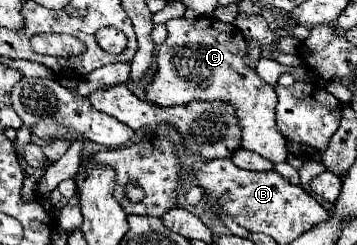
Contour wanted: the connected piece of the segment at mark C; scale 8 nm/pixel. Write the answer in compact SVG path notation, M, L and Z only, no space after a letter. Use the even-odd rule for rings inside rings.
M194 17L194 19L172 19L168 21L168 39L160 45L160 51L156 55L158 63L158 73L154 75L154 81L146 87L146 95L150 101L162 107L172 107L172 105L188 105L190 101L228 101L236 107L236 121L242 131L242 147L248 151L254 151L262 155L264 159L276 163L286 161L288 149L286 149L286 139L276 127L276 117L274 117L274 107L276 107L276 91L264 83L254 69L248 69L244 65L244 55L246 55L246 39L242 37L240 29L234 25L222 23L216 17Z

